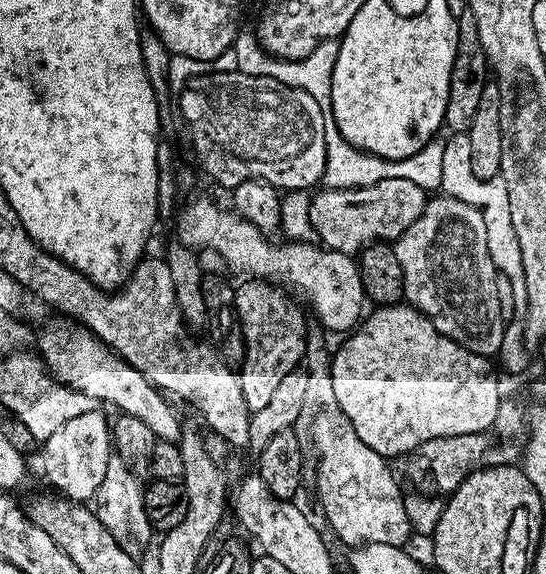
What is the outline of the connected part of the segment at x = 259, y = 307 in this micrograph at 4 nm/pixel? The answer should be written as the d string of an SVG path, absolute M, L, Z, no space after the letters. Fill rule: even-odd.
M253 278L242 283L246 284L239 283L234 293L234 313L238 315L238 324L242 328L246 347L240 369L244 402L248 402L253 413L263 409L271 401L272 394L279 388L284 376L303 363L308 323L302 317L301 310L292 301L281 296L281 291Z

